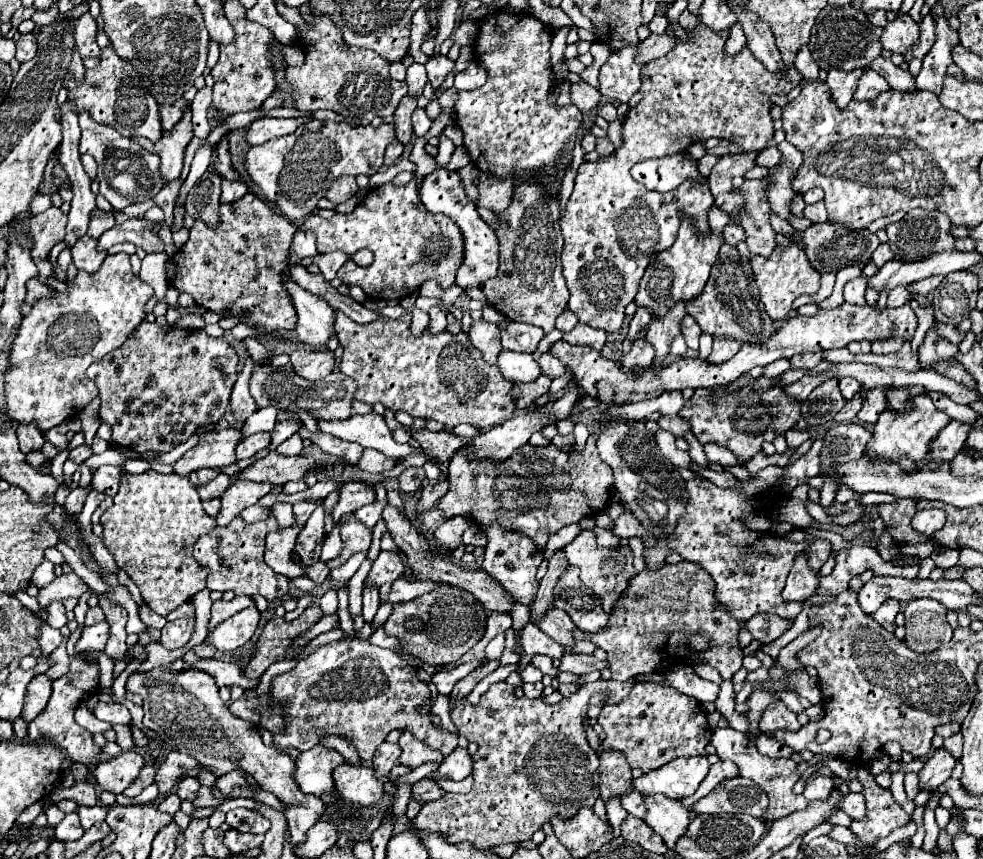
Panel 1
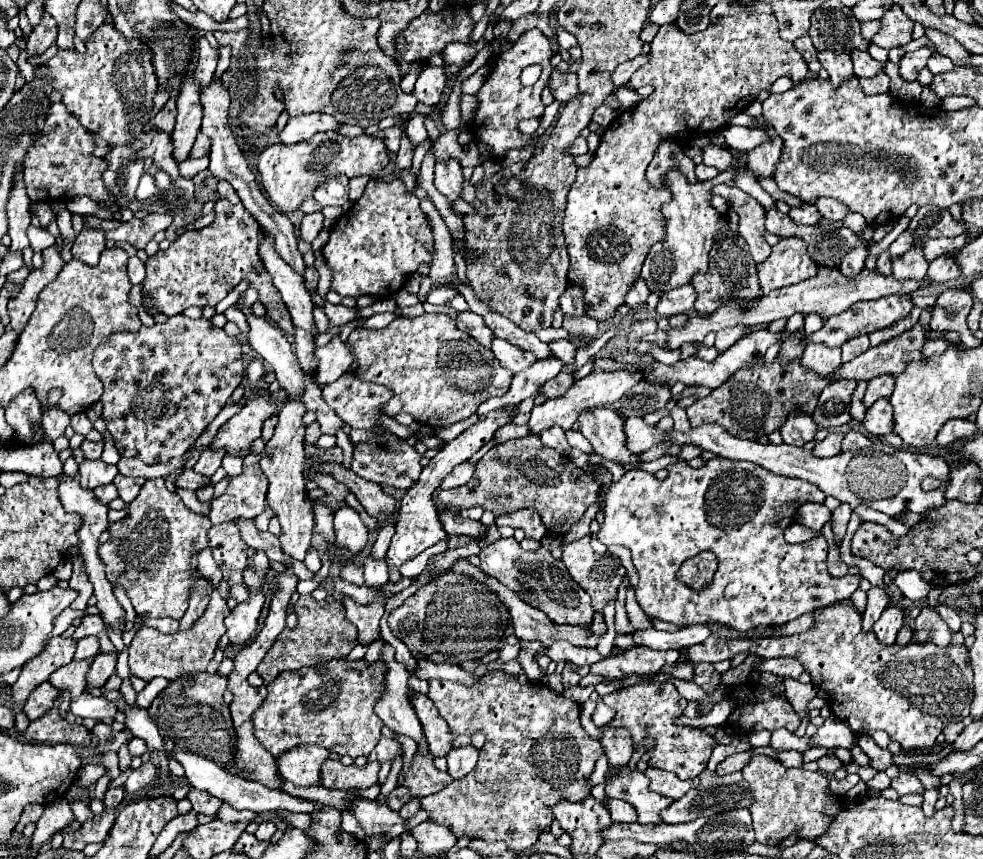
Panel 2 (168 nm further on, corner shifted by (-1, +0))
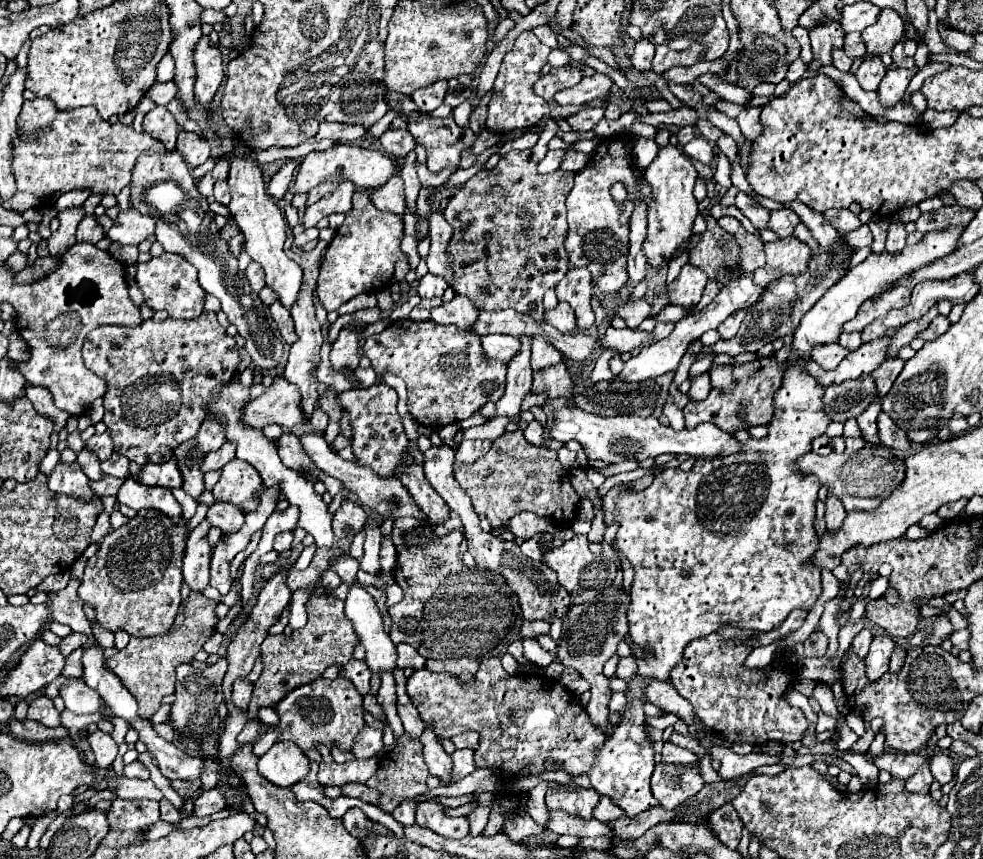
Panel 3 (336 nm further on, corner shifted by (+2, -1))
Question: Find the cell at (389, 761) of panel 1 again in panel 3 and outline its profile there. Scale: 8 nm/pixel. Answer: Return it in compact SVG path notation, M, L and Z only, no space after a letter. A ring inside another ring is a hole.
M365 725L355 737L355 745L353 745L351 753L357 759L371 759L371 757L375 757L383 749L383 739L381 737L383 737L381 729L373 729L373 727Z

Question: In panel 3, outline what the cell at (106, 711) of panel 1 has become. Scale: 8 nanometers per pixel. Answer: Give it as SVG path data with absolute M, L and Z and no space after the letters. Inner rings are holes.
M69 679L61 689L59 695L65 701L65 709L81 715L81 713L99 713L103 709L103 699L99 693L89 689L81 679Z

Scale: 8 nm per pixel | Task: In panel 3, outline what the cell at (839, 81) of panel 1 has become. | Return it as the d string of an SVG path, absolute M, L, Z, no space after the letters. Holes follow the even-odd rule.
M825 21L809 31L813 57L819 59L823 65L831 65L831 51L843 45L843 29L837 21Z

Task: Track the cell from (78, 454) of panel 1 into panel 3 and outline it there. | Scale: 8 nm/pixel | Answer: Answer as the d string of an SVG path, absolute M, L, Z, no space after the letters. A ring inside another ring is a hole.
M107 429L103 435L93 435L93 437L87 441L87 447L89 447L89 449L95 449L99 461L109 459L111 453L113 453L113 441L111 441L109 429Z

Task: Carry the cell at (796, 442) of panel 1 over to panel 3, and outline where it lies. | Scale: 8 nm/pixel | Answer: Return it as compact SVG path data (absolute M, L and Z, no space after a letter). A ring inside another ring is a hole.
M947 227L941 231L931 231L921 243L905 247L899 253L871 253L863 263L851 267L841 281L837 281L817 303L807 317L799 323L793 339L793 351L787 359L787 369L783 373L783 383L773 397L773 419L769 421L765 439L747 439L741 443L741 451L729 457L699 457L691 471L665 469L655 481L641 493L625 491L621 485L613 487L603 497L605 523L619 523L619 533L613 541L621 549L635 569L635 579L631 587L631 605L627 609L629 617L629 637L631 641L647 651L651 659L633 655L637 661L637 675L627 681L627 709L621 713L619 725L613 729L609 739L597 749L595 765L589 769L591 787L599 795L607 795L617 807L625 811L627 817L635 817L657 805L651 797L649 779L653 773L653 739L649 737L645 725L647 717L643 705L647 703L645 687L649 679L667 681L671 669L683 659L683 649L689 641L707 637L723 625L735 625L739 629L771 631L777 629L793 609L811 609L821 595L821 573L811 565L811 553L817 549L817 535L813 529L815 521L815 501L821 487L815 475L801 473L795 463L799 457L811 451L811 441L827 431L831 417L823 411L825 389L819 381L807 373L805 361L811 359L815 345L827 345L839 341L841 329L851 321L859 307L887 289L895 287L899 279L909 277L921 267L947 257L955 251L959 237L965 227Z

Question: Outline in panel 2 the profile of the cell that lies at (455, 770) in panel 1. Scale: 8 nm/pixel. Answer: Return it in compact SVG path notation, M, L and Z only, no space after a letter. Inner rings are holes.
M466 746L466 748L452 748L448 752L448 772L450 776L464 778L468 772L474 770L476 762L478 762L478 750L474 746Z

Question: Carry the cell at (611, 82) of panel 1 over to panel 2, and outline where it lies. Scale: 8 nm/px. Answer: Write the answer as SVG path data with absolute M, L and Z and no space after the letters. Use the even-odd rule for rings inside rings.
M626 84L626 86L620 86L620 88L616 88L612 94L610 94L612 98L616 98L618 102L620 102L620 108L622 110L626 110L626 108L632 108L634 104L638 104L640 102L640 96Z

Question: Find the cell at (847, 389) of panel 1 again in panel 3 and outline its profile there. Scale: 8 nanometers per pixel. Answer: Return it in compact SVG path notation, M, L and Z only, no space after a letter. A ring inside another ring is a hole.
M875 403L875 405L871 405L867 411L863 411L863 413L859 415L859 419L857 419L859 429L861 429L861 433L863 433L863 439L865 439L867 443L881 443L881 441L879 441L879 435L877 435L877 417L879 417L879 413L881 413L881 405Z

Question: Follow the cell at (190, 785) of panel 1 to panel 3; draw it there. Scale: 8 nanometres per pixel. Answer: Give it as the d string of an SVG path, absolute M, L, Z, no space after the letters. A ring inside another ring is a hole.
M209 789L205 791L199 799L195 799L195 811L193 815L195 817L205 817L205 815L211 815L215 811L221 811L227 807L227 799L225 795L221 793L221 789Z

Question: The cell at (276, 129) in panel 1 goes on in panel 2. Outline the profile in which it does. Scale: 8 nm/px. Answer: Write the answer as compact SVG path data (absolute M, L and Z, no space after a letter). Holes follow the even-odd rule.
M312 112L298 118L290 118L288 124L278 132L278 138L284 144L296 144L296 142L308 140L316 132L326 132L326 130L336 130L336 128L338 128L338 122L334 120L334 116Z

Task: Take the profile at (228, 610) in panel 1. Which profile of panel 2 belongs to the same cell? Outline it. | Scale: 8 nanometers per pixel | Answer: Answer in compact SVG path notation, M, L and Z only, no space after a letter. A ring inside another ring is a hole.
M214 590L210 594L210 604L206 608L206 612L194 622L194 626L186 632L176 632L176 634L160 634L156 628L148 628L142 626L136 634L132 644L128 646L128 664L130 664L130 672L142 680L152 680L156 676L164 676L168 680L176 680L180 678L182 672L206 672L208 662L214 658L216 646L220 636L226 632L224 628L224 618L230 612L230 608L226 606L226 600L218 594L218 590Z

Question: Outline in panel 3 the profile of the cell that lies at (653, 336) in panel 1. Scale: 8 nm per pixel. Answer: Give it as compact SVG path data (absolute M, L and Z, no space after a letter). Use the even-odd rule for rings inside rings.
M685 263L681 267L679 277L673 283L669 283L669 301L681 307L697 305L701 301L705 285L707 285L707 273L703 273L699 267L691 263Z

